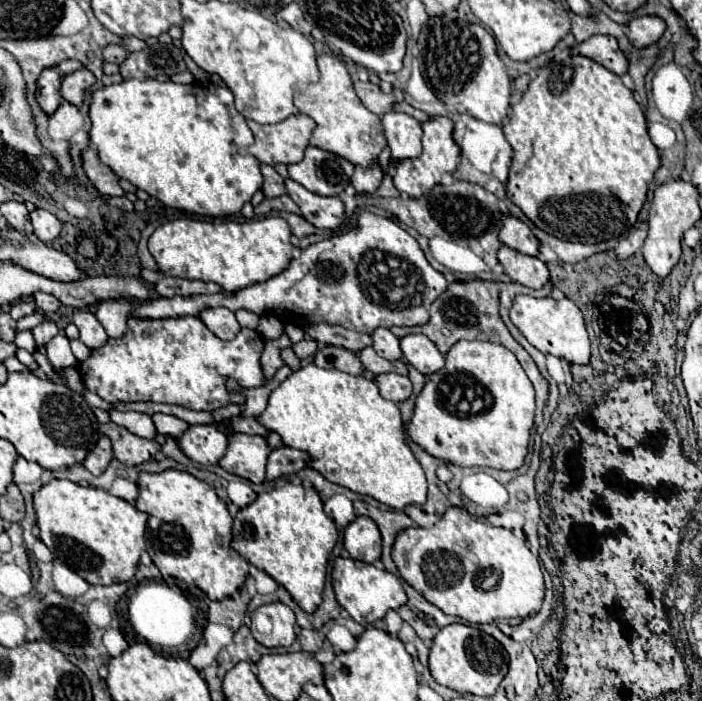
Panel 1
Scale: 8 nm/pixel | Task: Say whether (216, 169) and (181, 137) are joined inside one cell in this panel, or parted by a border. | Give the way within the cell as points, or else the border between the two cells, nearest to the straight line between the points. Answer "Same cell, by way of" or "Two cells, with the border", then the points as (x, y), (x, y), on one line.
Same cell, by way of (199, 156)

